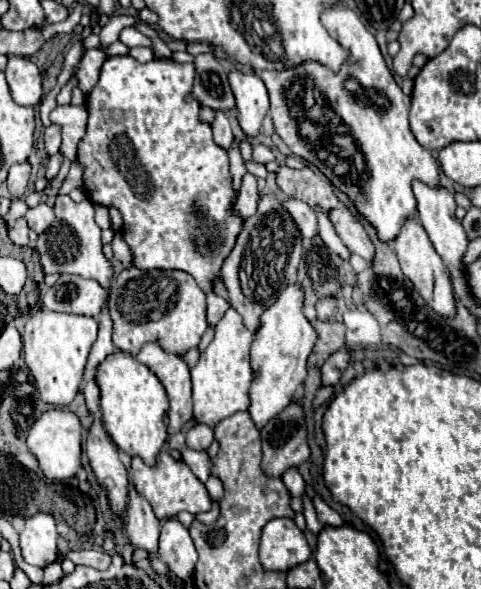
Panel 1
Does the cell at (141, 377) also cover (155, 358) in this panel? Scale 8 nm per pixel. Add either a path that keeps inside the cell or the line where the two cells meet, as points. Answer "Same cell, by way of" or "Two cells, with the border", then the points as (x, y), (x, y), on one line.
Two cells, with the border (136, 357), (138, 362), (147, 366), (158, 377), (162, 386), (166, 389), (169, 400), (167, 429), (169, 436)

